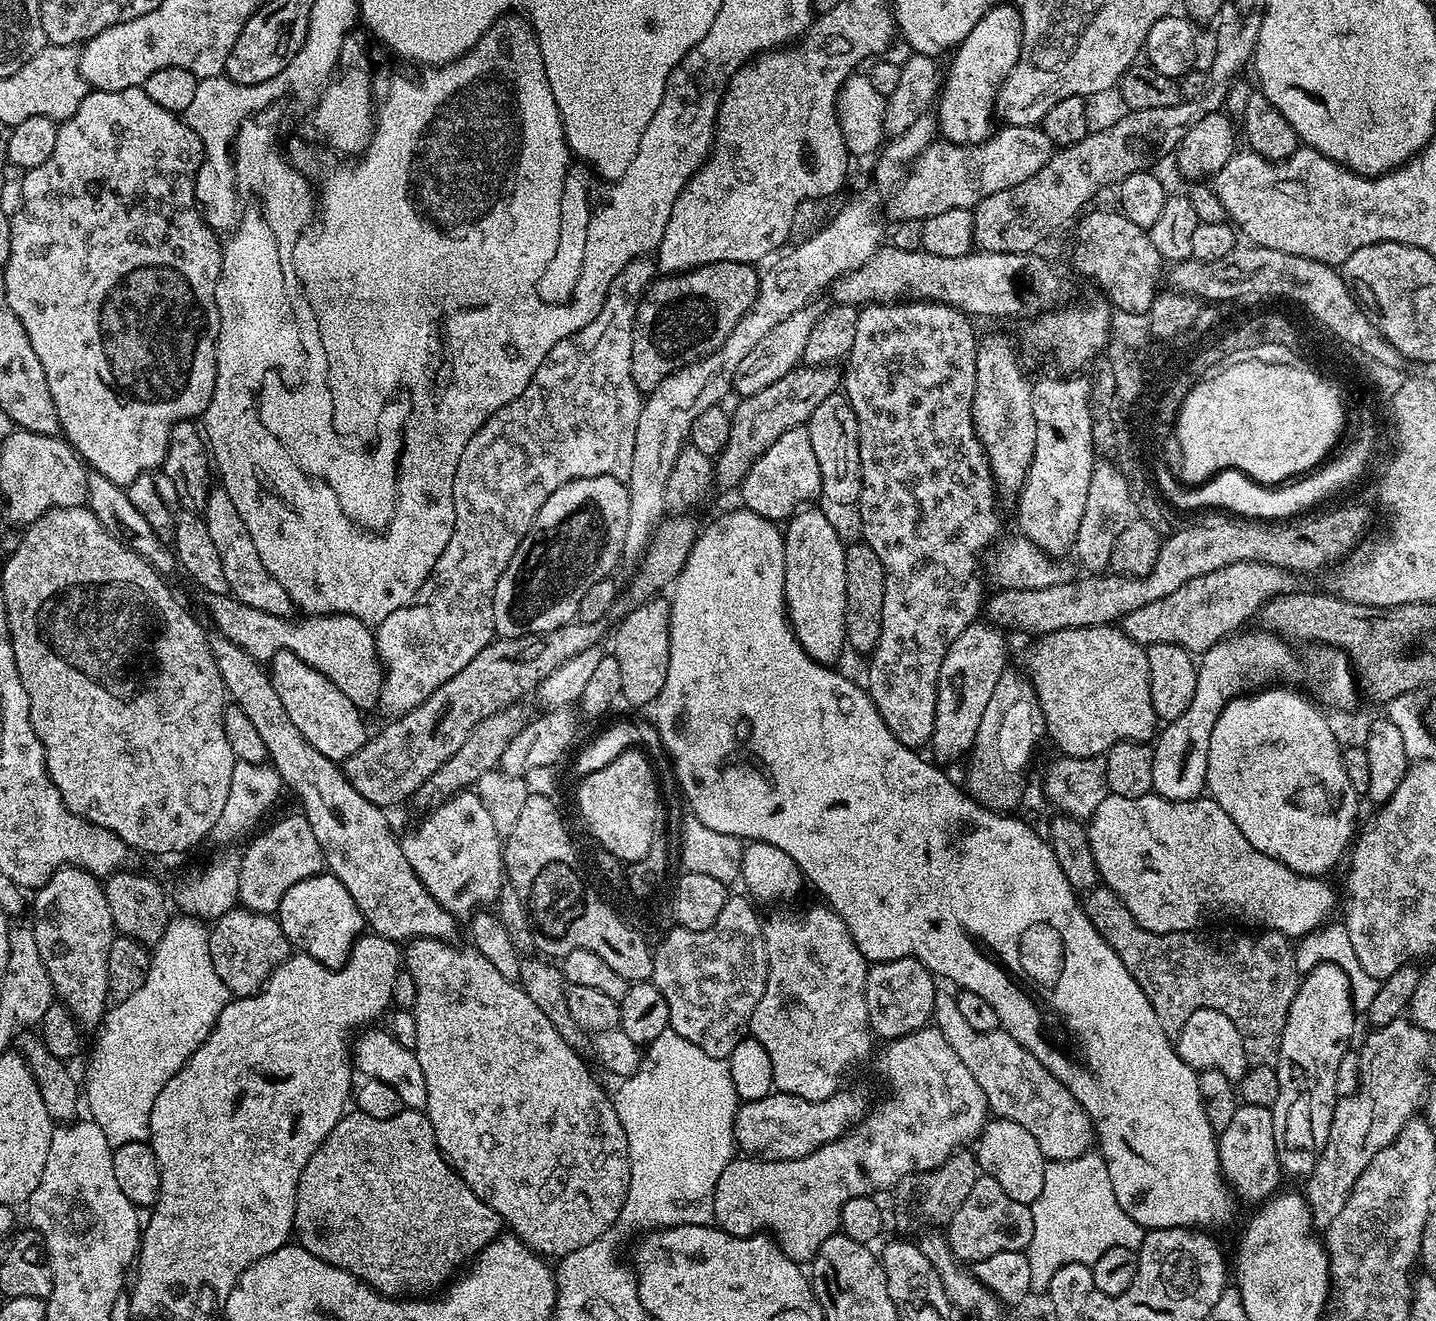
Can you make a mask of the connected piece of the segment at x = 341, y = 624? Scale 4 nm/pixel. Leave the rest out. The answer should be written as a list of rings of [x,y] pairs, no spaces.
[[[207,594],[203,599],[205,606],[208,607],[208,616],[212,619],[213,626],[220,631],[217,633],[223,639],[234,642],[239,648],[249,652],[255,660],[268,662],[277,652],[293,652],[299,660],[306,662],[306,666],[318,670],[326,679],[334,682],[334,686],[338,686],[338,690],[342,690],[342,694],[346,694],[346,698],[350,698],[350,702],[354,702],[357,708],[367,710],[371,704],[377,703],[382,683],[382,666],[376,655],[376,637],[373,629],[357,616],[312,614],[304,618],[308,620],[300,620],[296,625],[292,625],[291,619],[271,616],[262,610],[254,610],[254,606],[246,606],[241,600],[228,594],[223,596]]]

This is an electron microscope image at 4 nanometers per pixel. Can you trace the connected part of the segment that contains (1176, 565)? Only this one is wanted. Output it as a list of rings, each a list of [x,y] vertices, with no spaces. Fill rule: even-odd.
[[[1340,508],[1337,512],[1328,512],[1317,520],[1312,520],[1304,528],[1301,536],[1295,536],[1284,528],[1265,526],[1252,518],[1233,518],[1228,514],[1212,514],[1205,524],[1192,524],[1189,528],[1180,528],[1172,537],[1165,539],[1160,545],[1160,553],[1145,576],[1126,576],[1123,574],[1088,574],[1065,584],[1046,586],[1045,589],[1008,589],[997,591],[997,596],[989,595],[986,600],[987,619],[997,625],[1008,628],[1037,628],[1037,633],[1057,632],[1063,628],[1089,628],[1095,624],[1111,624],[1123,621],[1134,610],[1146,606],[1150,602],[1158,602],[1178,590],[1186,582],[1196,576],[1208,574],[1218,568],[1237,564],[1242,560],[1251,560],[1262,564],[1273,564],[1293,574],[1312,572],[1323,566],[1327,560],[1336,560],[1348,551],[1352,543],[1360,536],[1368,516],[1360,508]]]

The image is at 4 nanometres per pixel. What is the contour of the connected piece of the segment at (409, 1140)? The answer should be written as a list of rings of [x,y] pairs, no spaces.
[[[352,1110],[345,1114],[330,1130],[330,1134],[320,1144],[320,1149],[306,1162],[300,1179],[296,1182],[296,1209],[292,1223],[295,1239],[301,1248],[310,1254],[322,1258],[327,1264],[346,1270],[351,1276],[363,1280],[370,1288],[375,1288],[382,1296],[400,1298],[405,1294],[428,1294],[431,1288],[447,1285],[453,1279],[455,1268],[463,1269],[469,1262],[475,1261],[490,1241],[495,1240],[502,1232],[500,1215],[491,1208],[466,1182],[455,1168],[448,1163],[443,1152],[436,1147],[436,1135],[427,1115],[420,1110],[405,1110],[394,1118],[370,1118],[366,1113]]]

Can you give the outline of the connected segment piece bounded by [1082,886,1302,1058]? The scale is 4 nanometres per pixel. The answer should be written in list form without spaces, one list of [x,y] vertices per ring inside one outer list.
[[[1098,886],[1093,892],[1087,893],[1083,897],[1082,907],[1085,914],[1088,915],[1088,921],[1096,927],[1100,937],[1105,940],[1110,946],[1110,950],[1114,950],[1114,954],[1118,954],[1118,958],[1122,958],[1122,966],[1126,966],[1126,970],[1130,970],[1130,978],[1134,978],[1134,982],[1138,982],[1138,986],[1142,986],[1142,994],[1146,994],[1146,998],[1150,1002],[1150,1006],[1154,1006],[1154,1014],[1158,1014],[1158,1018],[1163,1023],[1165,1029],[1179,1030],[1186,1022],[1186,1018],[1190,1018],[1190,1014],[1194,1014],[1194,1010],[1199,1008],[1213,1008],[1222,1014],[1226,1014],[1226,1018],[1230,1018],[1230,1022],[1234,1022],[1234,1026],[1238,1030],[1238,1034],[1244,1039],[1244,1048],[1247,1050],[1249,1057],[1264,1058],[1268,1051],[1279,1049],[1280,1039],[1284,1033],[1286,1026],[1286,1018],[1290,1010],[1290,1002],[1294,1002],[1294,994],[1300,986],[1302,979],[1301,973],[1296,966],[1296,953],[1289,937],[1284,936],[1281,932],[1274,932],[1271,930],[1257,931],[1257,936],[1254,934],[1244,934],[1244,944],[1234,942],[1234,934],[1224,934],[1224,936],[1203,936],[1203,931],[1193,930],[1191,932],[1167,932],[1166,934],[1158,934],[1146,930],[1134,918],[1134,914],[1130,914],[1130,910],[1125,904],[1120,901],[1106,886]]]

